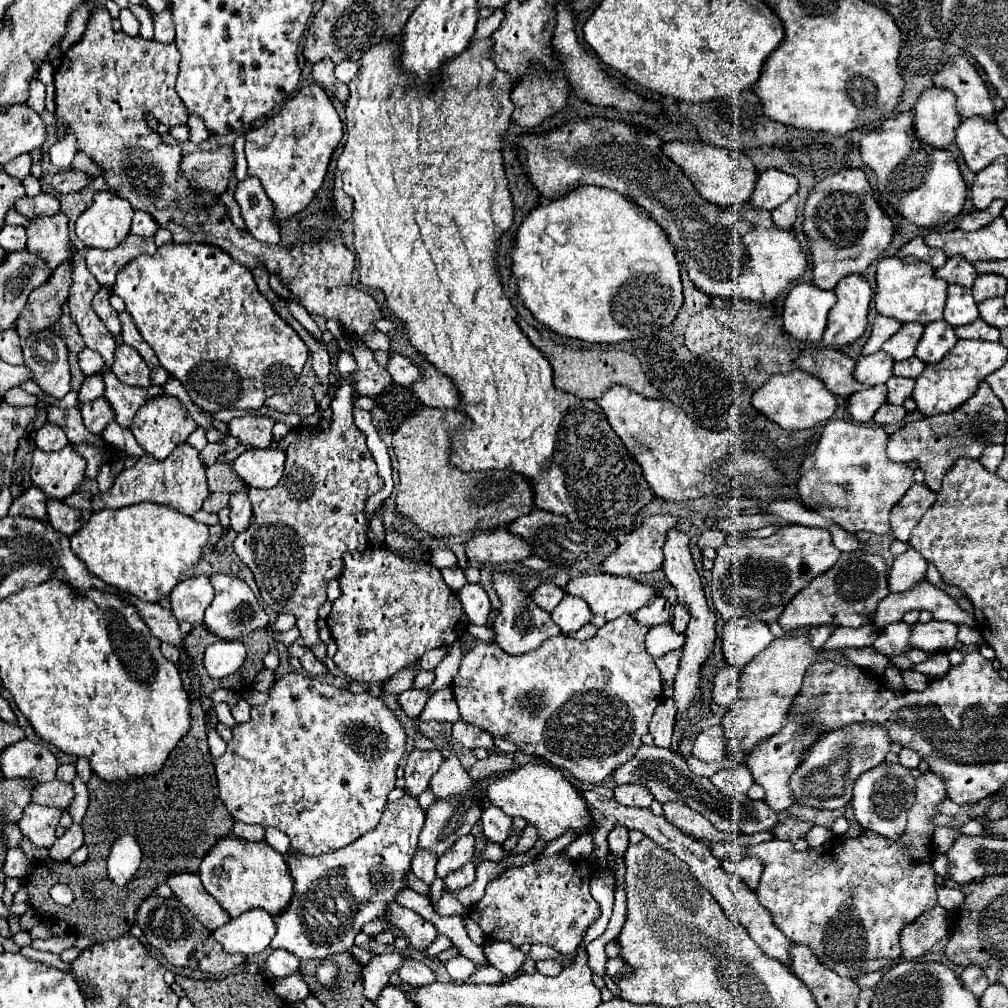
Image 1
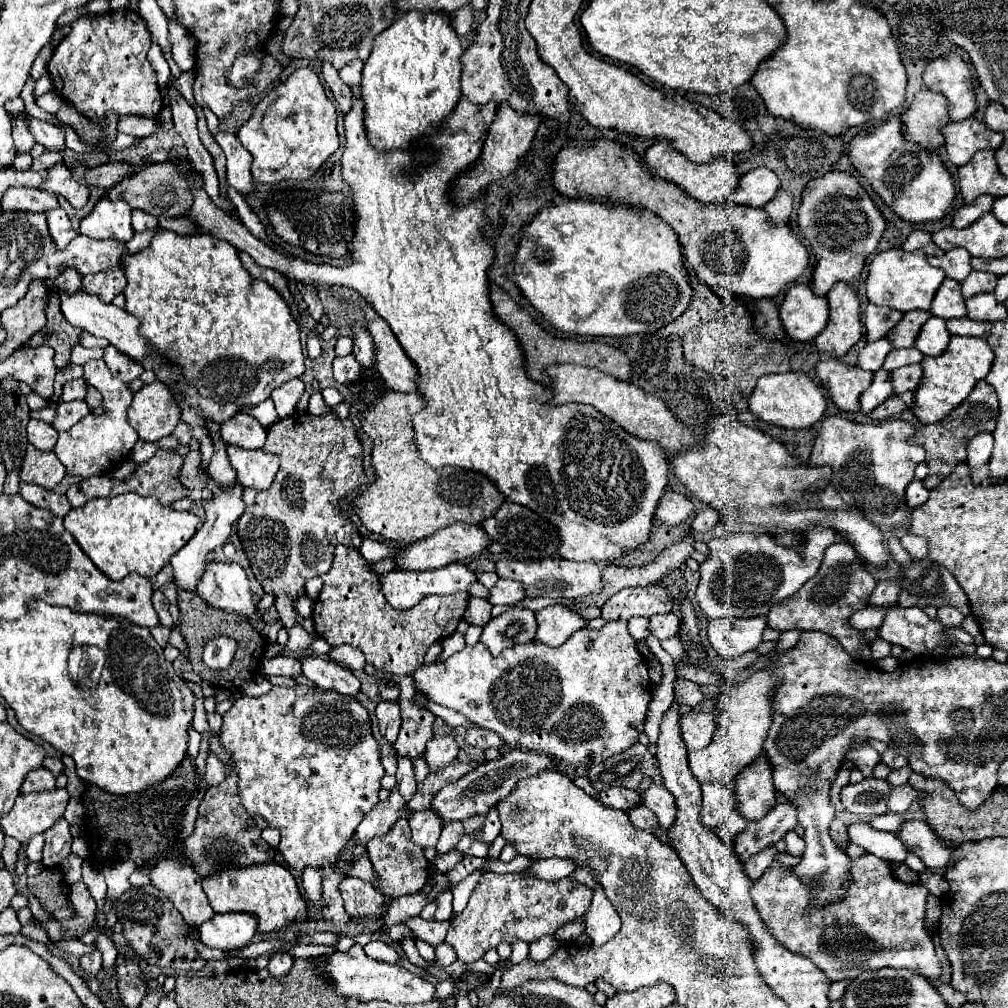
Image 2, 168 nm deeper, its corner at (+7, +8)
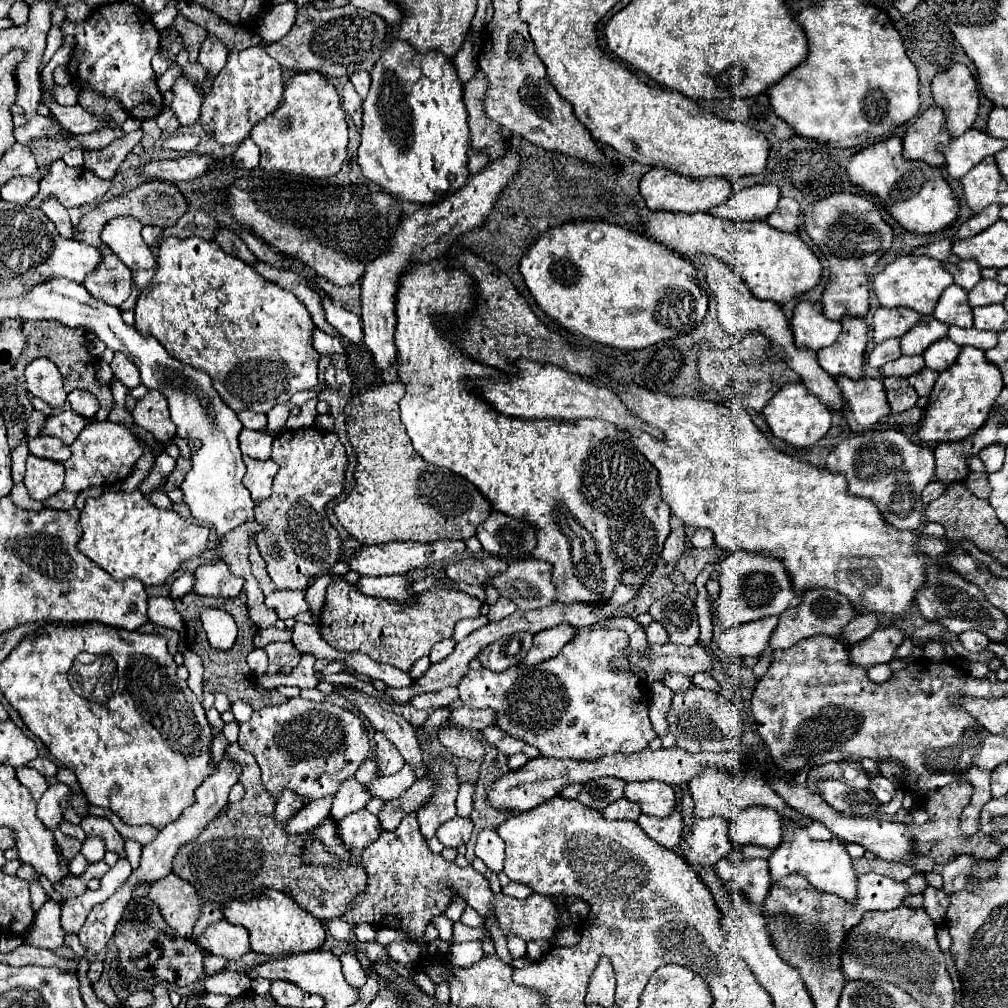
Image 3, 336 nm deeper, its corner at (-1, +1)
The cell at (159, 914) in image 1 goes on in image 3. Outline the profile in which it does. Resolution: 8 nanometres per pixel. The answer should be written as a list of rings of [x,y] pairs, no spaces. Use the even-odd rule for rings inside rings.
[[[148,896],[128,902],[120,924],[116,926],[114,940],[120,952],[122,968],[134,978],[162,978],[168,984],[190,986],[206,976],[202,950],[194,940],[182,938],[174,928],[168,926],[160,916],[160,910],[156,908],[156,904],[152,904],[152,900],[148,900]]]

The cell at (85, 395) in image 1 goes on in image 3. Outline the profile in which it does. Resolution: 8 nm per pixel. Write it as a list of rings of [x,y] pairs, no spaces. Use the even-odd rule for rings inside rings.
[[[72,390],[68,394],[68,402],[74,412],[78,412],[86,418],[92,418],[98,412],[98,400],[86,390]]]

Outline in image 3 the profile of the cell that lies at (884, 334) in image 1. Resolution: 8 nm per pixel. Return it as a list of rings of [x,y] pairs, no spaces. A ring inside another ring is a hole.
[[[878,308],[874,314],[874,342],[884,342],[888,338],[904,336],[916,322],[920,314],[910,308]]]

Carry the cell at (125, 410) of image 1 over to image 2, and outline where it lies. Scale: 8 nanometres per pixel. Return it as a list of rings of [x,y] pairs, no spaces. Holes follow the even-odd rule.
[[[88,361],[84,365],[84,379],[92,387],[96,387],[104,397],[104,415],[102,417],[84,417],[78,421],[72,429],[58,435],[58,445],[54,447],[54,453],[66,467],[68,475],[78,477],[92,477],[92,475],[106,475],[114,471],[122,461],[128,459],[134,443],[138,441],[138,433],[130,427],[126,411],[132,401],[132,391],[128,385],[120,383],[106,367],[106,363],[100,361]]]

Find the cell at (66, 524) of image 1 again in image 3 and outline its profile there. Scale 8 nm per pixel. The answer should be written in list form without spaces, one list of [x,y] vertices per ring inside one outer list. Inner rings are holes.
[[[24,484],[14,486],[12,492],[10,492],[10,498],[12,498],[12,502],[14,502],[18,508],[24,508],[24,510],[36,510],[36,512],[38,512],[38,510],[44,510],[44,502],[32,500],[32,498],[28,496],[28,490],[26,490]]]

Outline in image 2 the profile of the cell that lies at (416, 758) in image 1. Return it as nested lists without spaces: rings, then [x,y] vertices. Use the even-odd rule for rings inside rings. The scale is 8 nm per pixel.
[[[402,677],[402,681],[396,681],[400,685],[400,715],[402,715],[402,727],[400,735],[396,739],[396,753],[408,753],[408,757],[418,757],[424,753],[426,743],[432,739],[432,725],[436,715],[428,709],[416,707],[410,699],[414,697],[412,681],[408,677]]]

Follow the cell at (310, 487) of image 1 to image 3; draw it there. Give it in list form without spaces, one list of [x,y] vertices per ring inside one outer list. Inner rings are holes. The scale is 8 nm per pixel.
[[[298,428],[298,430],[284,430],[274,438],[274,450],[272,460],[278,462],[280,470],[274,478],[274,492],[268,500],[258,502],[254,506],[256,522],[264,524],[264,530],[254,534],[254,540],[258,544],[260,556],[266,562],[266,570],[276,584],[278,590],[290,588],[290,590],[304,590],[312,578],[320,578],[328,574],[328,570],[340,562],[342,558],[342,538],[338,530],[330,524],[326,516],[326,504],[342,494],[344,480],[346,480],[346,468],[348,468],[348,456],[346,448],[340,442],[338,434],[322,430],[322,428]]]

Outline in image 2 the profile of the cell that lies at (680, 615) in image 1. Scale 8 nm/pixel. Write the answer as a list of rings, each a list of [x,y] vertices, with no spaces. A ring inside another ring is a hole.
[[[668,613],[668,615],[654,615],[650,617],[650,631],[654,637],[670,639],[678,633],[680,629],[680,615],[678,613]]]

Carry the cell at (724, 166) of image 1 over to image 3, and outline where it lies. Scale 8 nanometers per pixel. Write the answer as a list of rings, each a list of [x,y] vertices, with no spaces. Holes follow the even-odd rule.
[[[654,166],[652,170],[648,170],[640,180],[640,196],[644,198],[650,210],[672,210],[672,212],[692,214],[692,212],[710,210],[722,204],[724,200],[730,198],[730,194],[732,194],[732,188],[728,178],[688,178],[660,166]]]

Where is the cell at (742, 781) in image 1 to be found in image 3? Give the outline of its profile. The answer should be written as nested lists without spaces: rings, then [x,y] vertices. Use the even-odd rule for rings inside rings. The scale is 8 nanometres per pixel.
[[[718,816],[696,820],[690,836],[680,842],[684,858],[692,864],[714,866],[732,850],[728,828],[730,824],[724,824],[724,820],[720,820]]]

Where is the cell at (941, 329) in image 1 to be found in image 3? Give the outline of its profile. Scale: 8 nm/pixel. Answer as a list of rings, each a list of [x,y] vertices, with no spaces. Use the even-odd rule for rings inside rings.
[[[944,338],[944,340],[938,340],[936,344],[930,344],[922,356],[924,356],[926,368],[942,372],[956,362],[958,354],[960,354],[960,346],[954,344],[950,338]]]

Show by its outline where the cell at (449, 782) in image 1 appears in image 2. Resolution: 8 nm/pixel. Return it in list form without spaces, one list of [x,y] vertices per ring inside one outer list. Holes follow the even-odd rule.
[[[434,735],[426,745],[426,761],[430,771],[436,771],[448,763],[452,763],[458,755],[458,743],[452,735]]]

